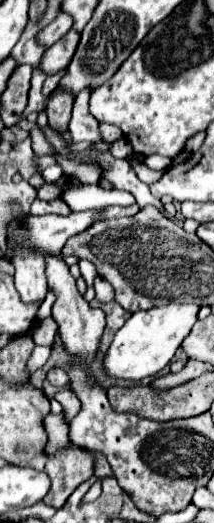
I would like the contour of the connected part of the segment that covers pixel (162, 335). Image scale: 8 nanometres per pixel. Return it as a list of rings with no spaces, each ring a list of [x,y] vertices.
[[[163,305],[151,307],[147,311],[133,313],[125,325],[115,333],[113,343],[103,359],[103,371],[107,377],[119,381],[139,381],[157,375],[175,355],[177,347],[183,343],[187,333],[197,321],[197,305]]]

